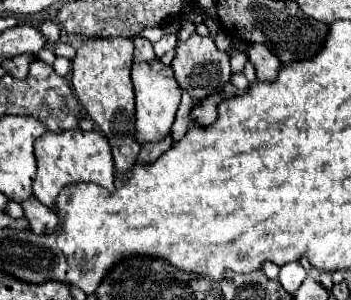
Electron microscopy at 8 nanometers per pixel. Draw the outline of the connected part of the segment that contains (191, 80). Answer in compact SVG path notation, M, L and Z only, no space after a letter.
M192 33L186 41L178 41L172 69L174 69L174 77L178 79L180 87L186 89L194 101L204 99L210 93L220 93L226 89L226 85L230 85L230 57L228 57L228 53L218 51L212 37L202 37L198 33Z

